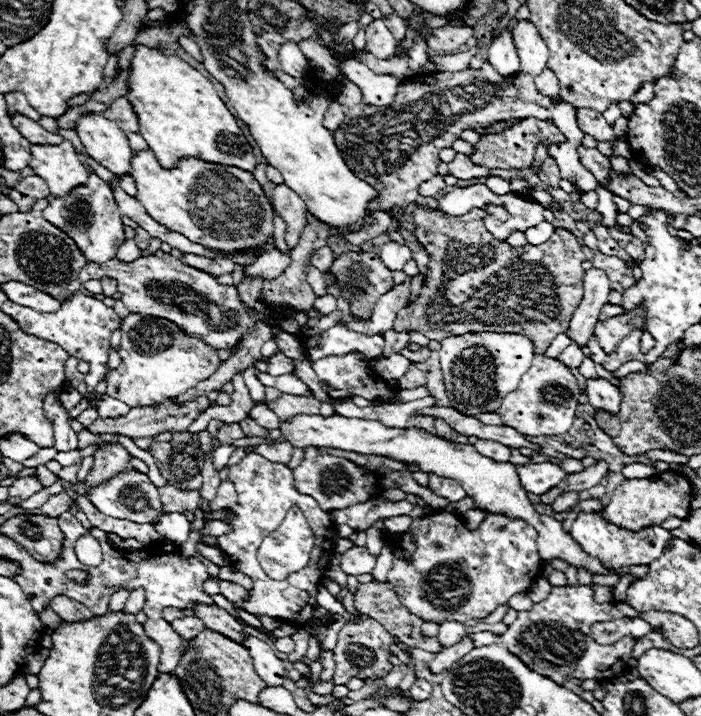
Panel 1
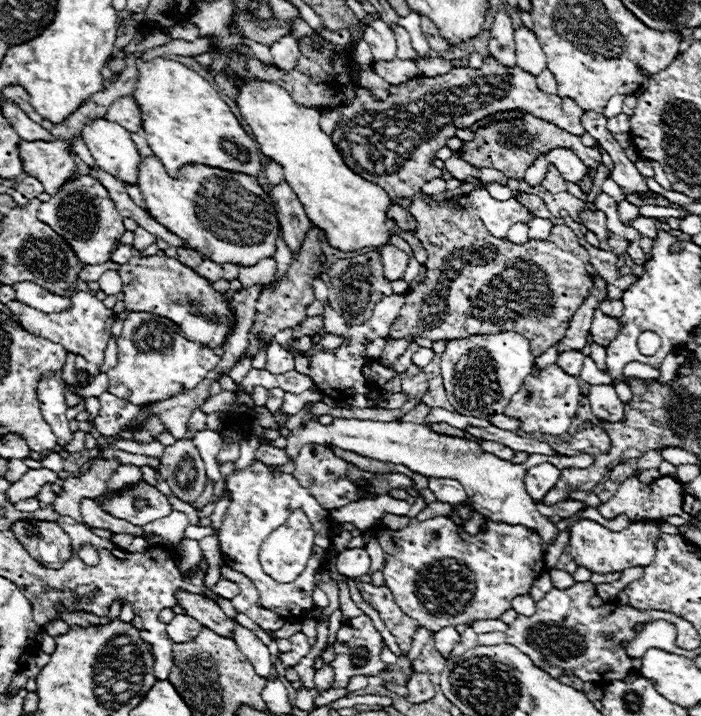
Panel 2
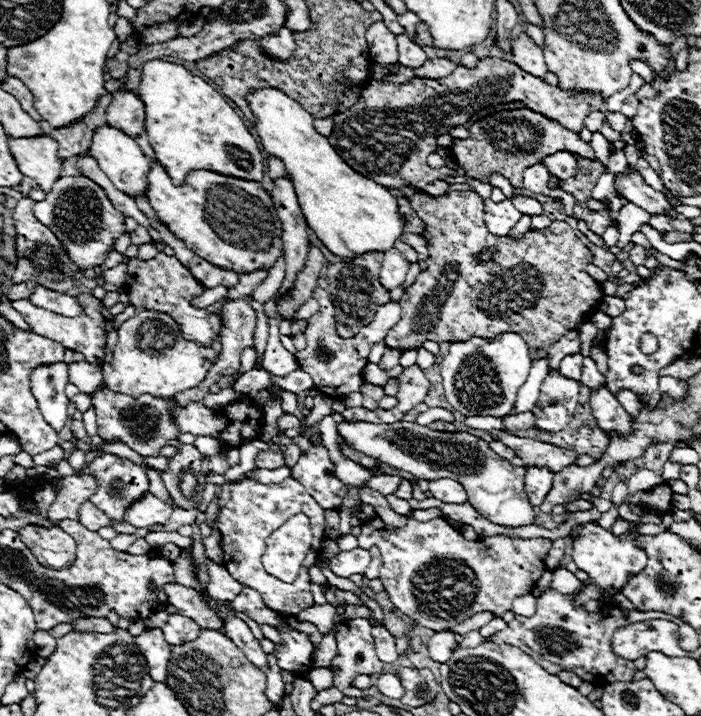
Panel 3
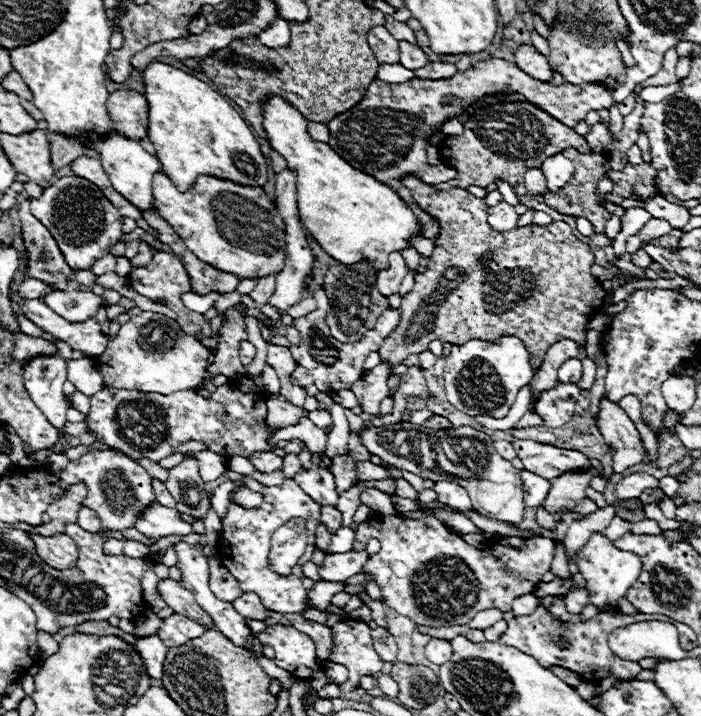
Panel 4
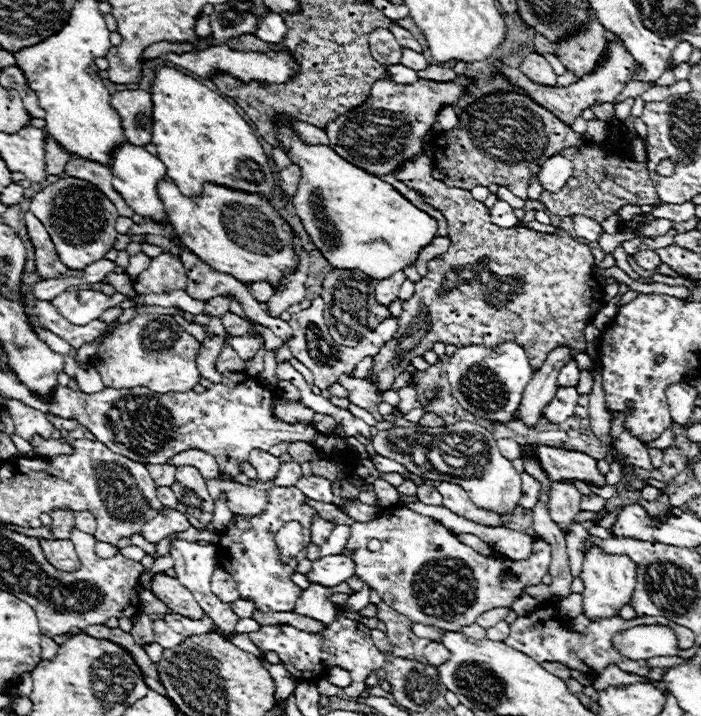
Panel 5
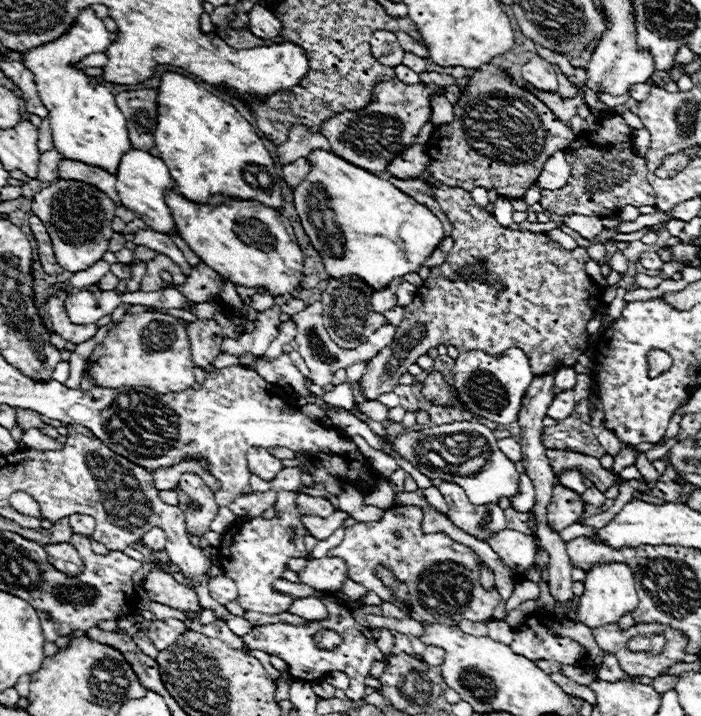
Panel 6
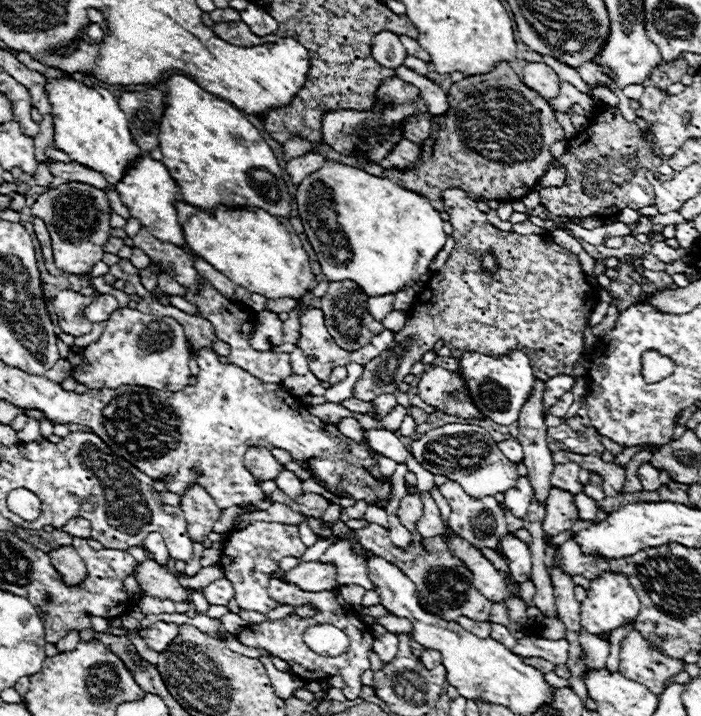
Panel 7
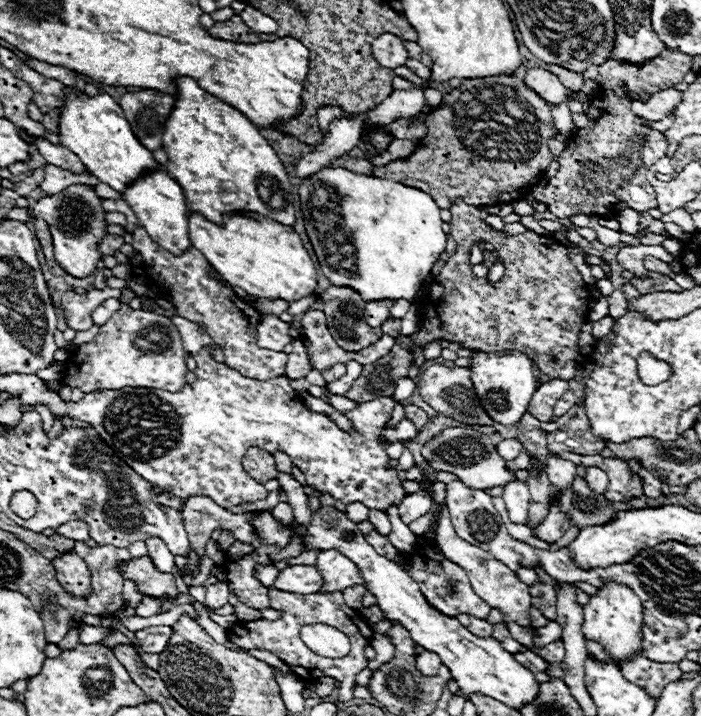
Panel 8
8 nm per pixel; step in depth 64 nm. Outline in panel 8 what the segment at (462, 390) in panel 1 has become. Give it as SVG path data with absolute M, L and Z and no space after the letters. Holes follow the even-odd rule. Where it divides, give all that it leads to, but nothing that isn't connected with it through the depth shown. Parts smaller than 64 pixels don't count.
M476 352L472 356L472 382L476 384L476 394L488 416L504 426L512 426L522 418L532 392L538 388L538 380L532 374L532 362L522 352Z

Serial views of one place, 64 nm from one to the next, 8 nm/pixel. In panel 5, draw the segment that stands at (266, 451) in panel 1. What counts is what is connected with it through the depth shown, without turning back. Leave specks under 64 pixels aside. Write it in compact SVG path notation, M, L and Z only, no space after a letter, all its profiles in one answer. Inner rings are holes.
M254 450L254 452L250 452L248 462L250 462L252 468L258 472L258 478L264 480L264 482L272 480L272 478L278 474L280 464L282 464L280 458L272 456L272 454L264 452L264 450Z

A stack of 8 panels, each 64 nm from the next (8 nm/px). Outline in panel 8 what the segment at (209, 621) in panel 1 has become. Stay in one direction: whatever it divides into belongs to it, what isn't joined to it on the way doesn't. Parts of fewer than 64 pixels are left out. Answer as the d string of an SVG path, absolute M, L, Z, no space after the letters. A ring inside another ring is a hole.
M148 556L130 558L128 562L120 564L118 570L126 580L132 580L146 596L180 596L180 592L176 590L174 576L158 572Z

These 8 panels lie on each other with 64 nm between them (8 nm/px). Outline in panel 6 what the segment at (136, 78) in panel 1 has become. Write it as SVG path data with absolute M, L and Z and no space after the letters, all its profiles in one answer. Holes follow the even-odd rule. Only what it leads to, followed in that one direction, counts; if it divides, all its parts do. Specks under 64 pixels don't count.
M164 72L158 90L160 116L154 134L156 148L186 200L206 204L212 194L222 194L238 200L258 200L268 208L282 210L282 186L286 182L254 126L232 104L176 72Z

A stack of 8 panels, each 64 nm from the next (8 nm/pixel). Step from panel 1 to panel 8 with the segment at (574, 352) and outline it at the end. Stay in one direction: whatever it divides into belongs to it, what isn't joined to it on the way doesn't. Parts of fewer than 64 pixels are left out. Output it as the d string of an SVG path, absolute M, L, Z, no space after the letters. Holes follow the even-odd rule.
M550 380L546 384L540 384L538 390L534 392L532 400L528 402L528 408L526 410L536 420L550 422L552 416L554 416L552 408L554 408L556 400L560 400L560 396L564 394L564 390L568 390L568 382L564 382L564 380Z

